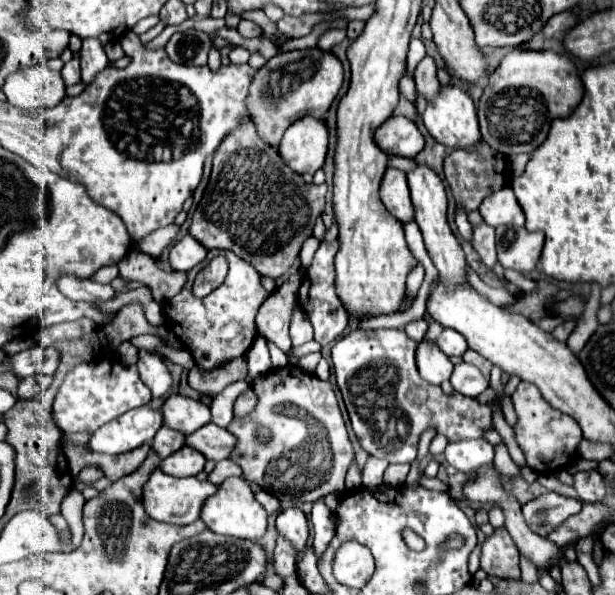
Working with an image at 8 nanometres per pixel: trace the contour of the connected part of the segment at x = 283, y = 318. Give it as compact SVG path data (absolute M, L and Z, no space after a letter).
M301 273L291 275L281 287L277 287L269 295L269 299L261 305L257 313L257 331L283 351L291 349L289 323L297 307L297 289L301 285L301 279Z

